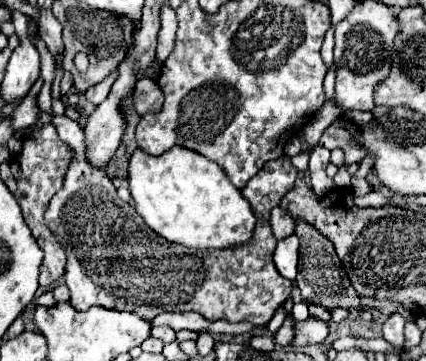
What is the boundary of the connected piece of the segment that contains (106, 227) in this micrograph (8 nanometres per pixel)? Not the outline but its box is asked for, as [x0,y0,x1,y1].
[29,19,298,327]

